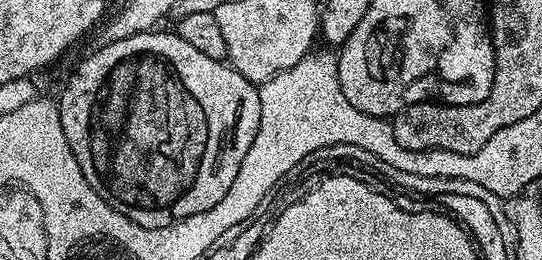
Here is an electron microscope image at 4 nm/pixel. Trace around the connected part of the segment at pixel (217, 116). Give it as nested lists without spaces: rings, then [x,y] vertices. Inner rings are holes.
[[[161,31],[135,34],[131,38],[123,38],[110,44],[102,43],[98,52],[91,53],[70,74],[65,89],[59,95],[63,134],[67,134],[67,142],[83,170],[83,178],[87,178],[87,182],[91,182],[91,186],[112,208],[119,210],[119,214],[148,228],[162,228],[174,220],[203,214],[211,210],[211,206],[219,206],[219,202],[223,202],[227,190],[231,190],[231,182],[235,182],[235,174],[239,174],[239,166],[243,166],[247,150],[251,150],[258,94],[258,89],[247,78],[243,78],[243,74],[239,74],[239,70],[235,70],[232,64],[225,60],[207,58],[207,54],[202,54],[200,50],[195,50],[195,46],[183,42],[183,38],[179,38],[176,31]]]

